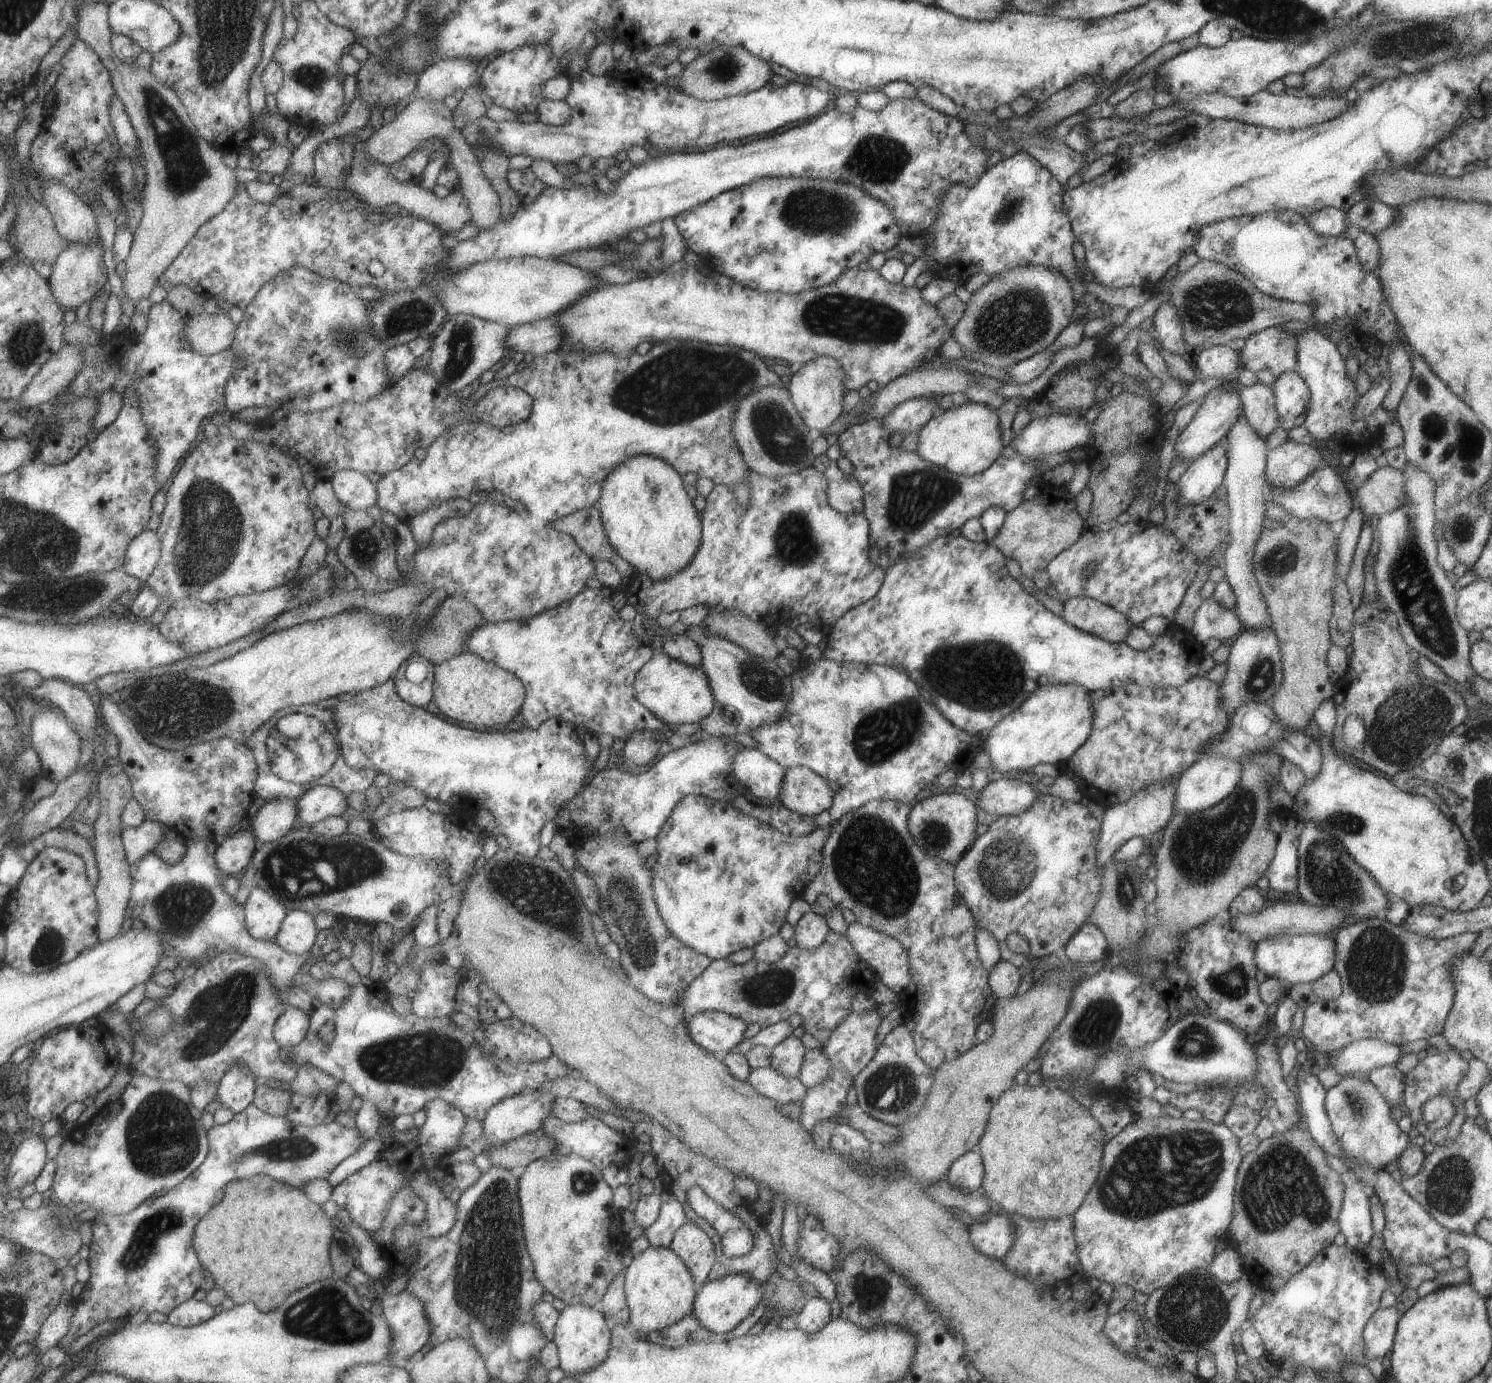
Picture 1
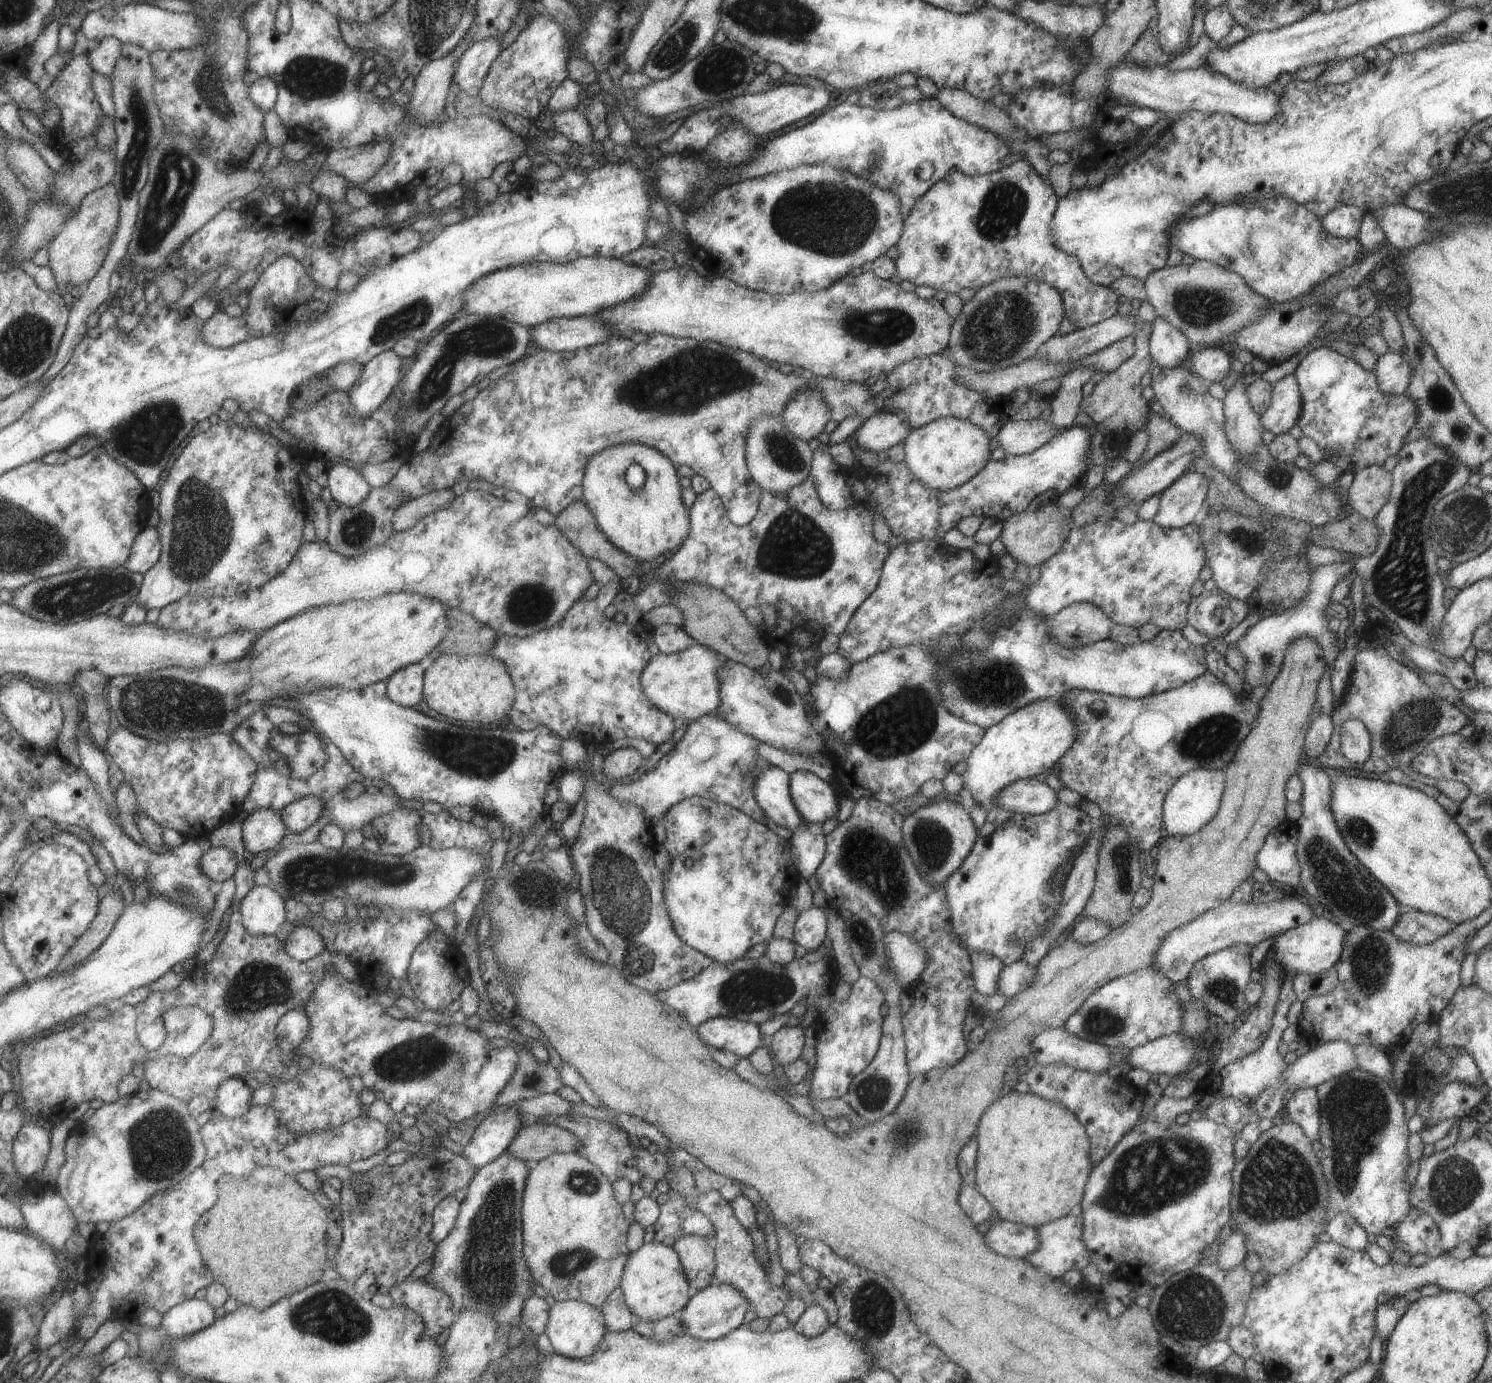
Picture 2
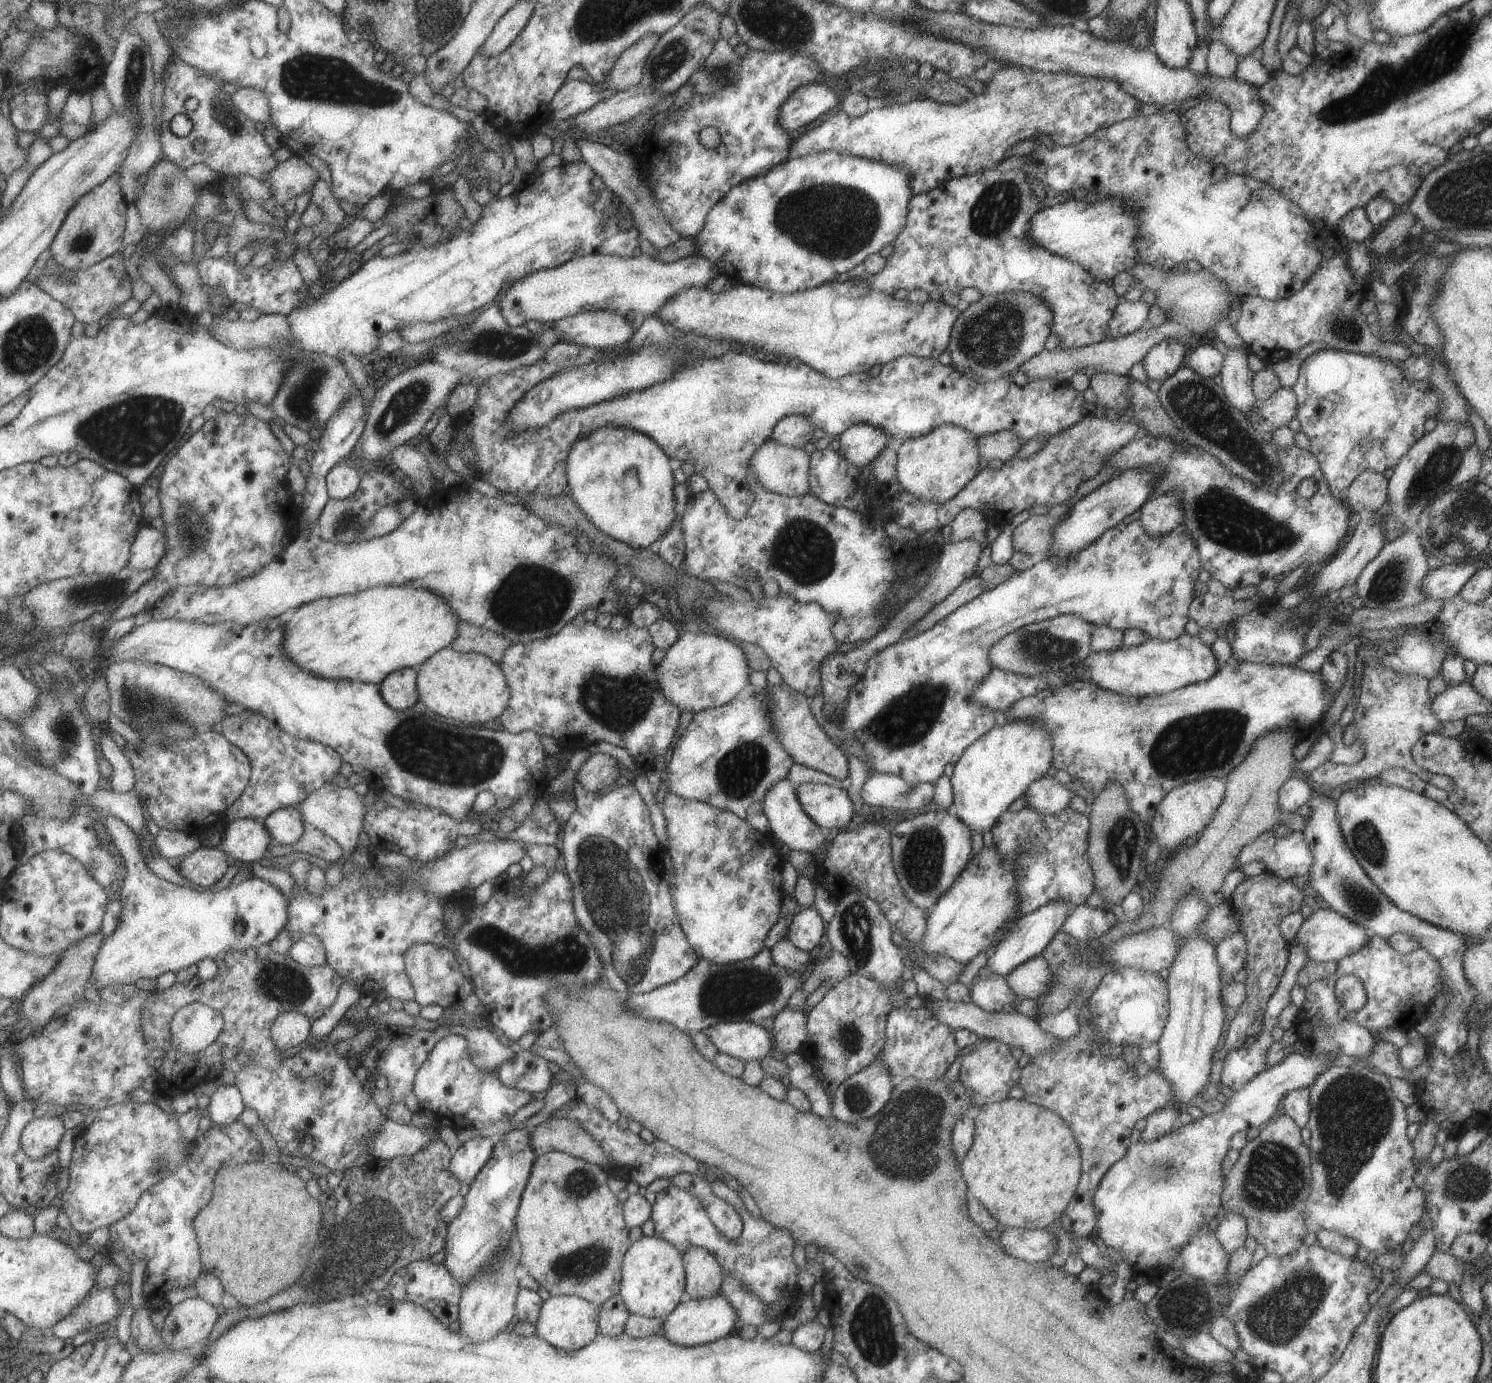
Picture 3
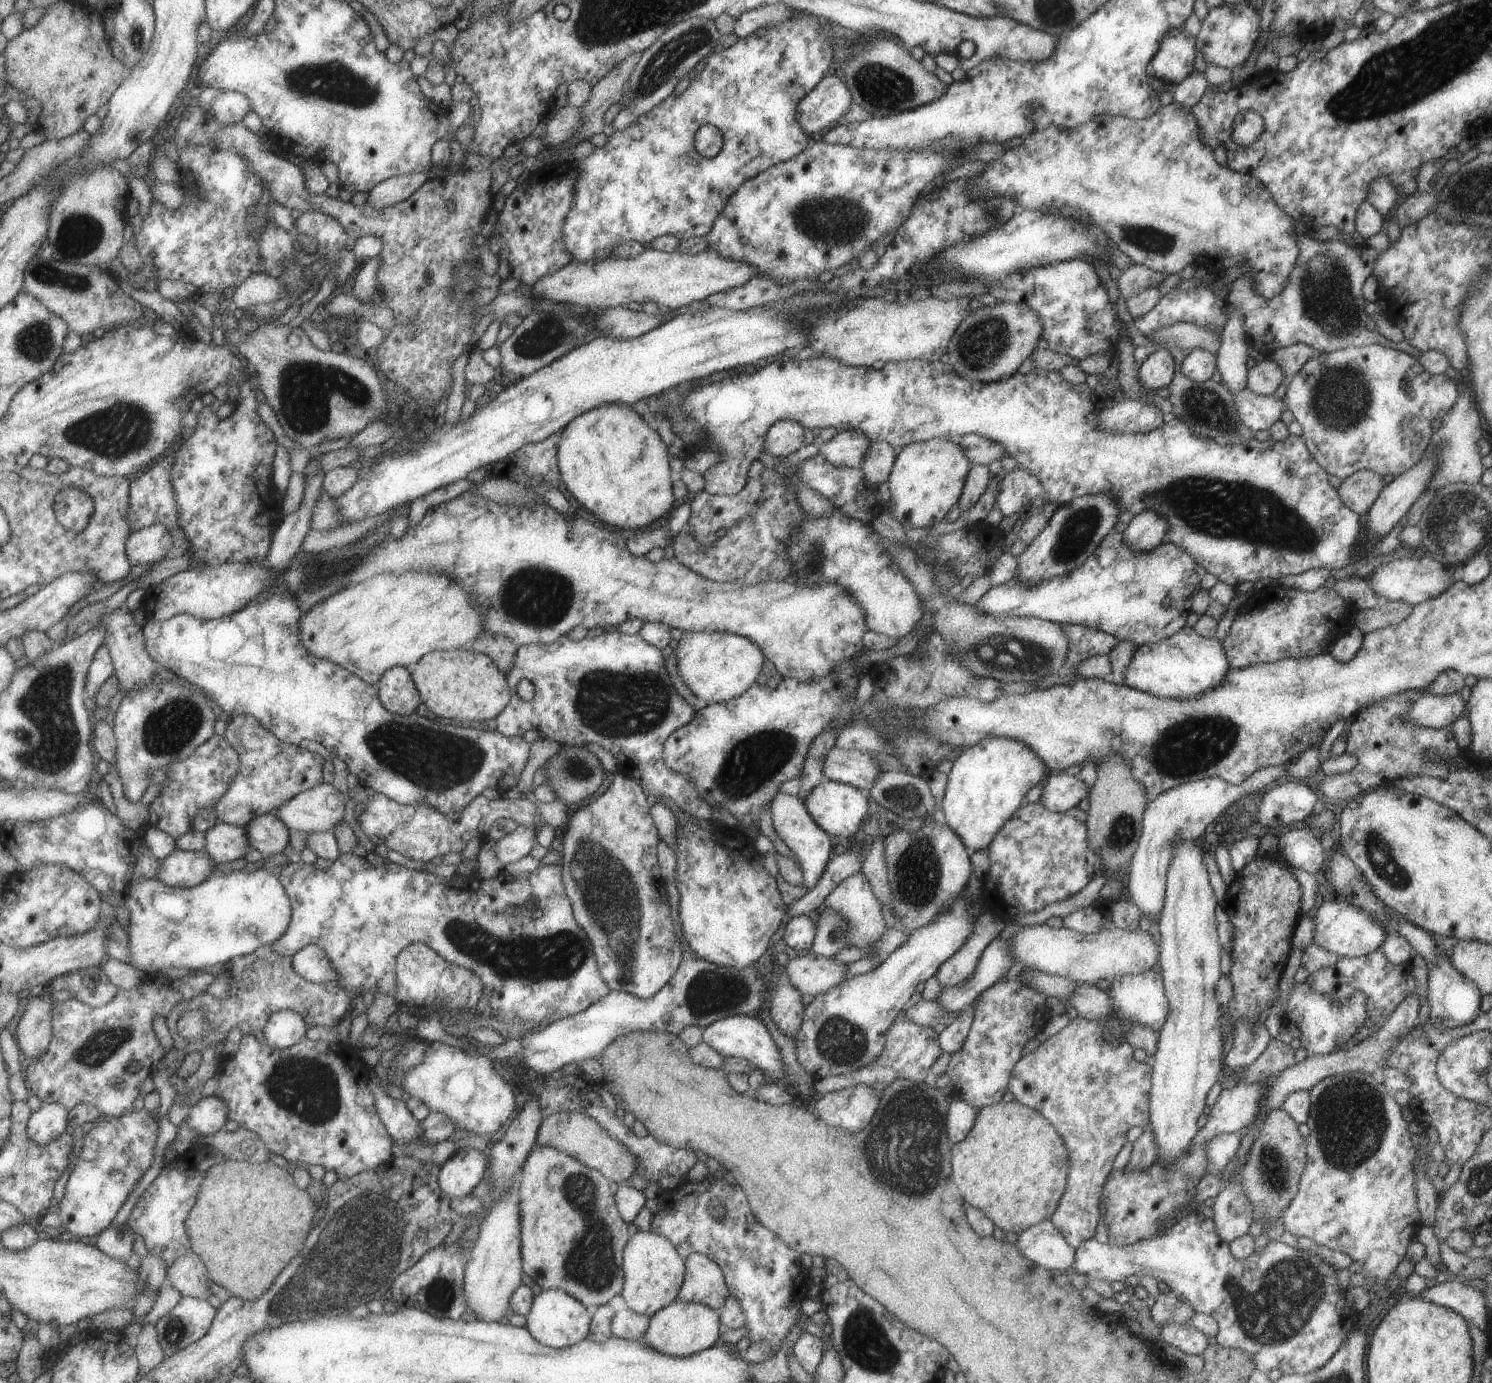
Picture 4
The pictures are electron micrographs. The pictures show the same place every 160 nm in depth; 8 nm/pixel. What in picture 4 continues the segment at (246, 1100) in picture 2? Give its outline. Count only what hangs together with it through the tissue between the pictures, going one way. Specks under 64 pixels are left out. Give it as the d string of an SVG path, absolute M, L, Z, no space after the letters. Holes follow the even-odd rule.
M220 1096L202 1098L189 1112L187 1122L197 1136L219 1132L229 1118L228 1102Z

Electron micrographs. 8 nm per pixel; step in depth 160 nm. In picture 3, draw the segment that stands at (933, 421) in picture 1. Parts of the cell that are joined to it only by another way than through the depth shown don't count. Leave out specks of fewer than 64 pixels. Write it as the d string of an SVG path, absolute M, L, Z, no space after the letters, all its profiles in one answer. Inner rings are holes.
M941 424L931 432L904 440L895 451L895 480L903 492L921 500L943 504L959 493L979 472L975 436L959 426Z

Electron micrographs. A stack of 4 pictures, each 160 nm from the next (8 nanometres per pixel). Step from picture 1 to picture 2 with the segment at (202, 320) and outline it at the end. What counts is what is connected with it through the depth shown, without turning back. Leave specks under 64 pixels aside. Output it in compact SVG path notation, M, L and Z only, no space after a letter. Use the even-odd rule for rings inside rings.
M217 312L204 321L203 340L215 348L228 348L250 339L245 318L231 318L227 312Z

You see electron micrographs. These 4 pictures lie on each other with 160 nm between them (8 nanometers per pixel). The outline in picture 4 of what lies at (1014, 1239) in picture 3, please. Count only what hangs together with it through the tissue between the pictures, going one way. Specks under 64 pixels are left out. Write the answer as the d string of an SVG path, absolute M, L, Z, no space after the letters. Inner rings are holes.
M1050 1220L1023 1229L1013 1245L1021 1256L1047 1270L1068 1272L1074 1262L1074 1250Z

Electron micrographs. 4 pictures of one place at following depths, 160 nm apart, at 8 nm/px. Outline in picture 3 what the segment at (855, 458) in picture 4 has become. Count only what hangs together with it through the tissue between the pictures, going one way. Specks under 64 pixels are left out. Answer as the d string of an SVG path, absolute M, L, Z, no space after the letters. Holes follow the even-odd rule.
M869 424L849 426L838 435L839 454L855 467L872 462L886 447L891 436Z

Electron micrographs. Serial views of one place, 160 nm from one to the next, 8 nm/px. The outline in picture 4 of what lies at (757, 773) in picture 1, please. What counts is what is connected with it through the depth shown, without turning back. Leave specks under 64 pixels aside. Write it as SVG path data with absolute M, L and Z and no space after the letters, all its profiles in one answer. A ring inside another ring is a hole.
M777 791L769 804L769 814L777 837L797 856L797 864L800 866L806 890L811 890L828 863L833 838L815 824L799 796Z

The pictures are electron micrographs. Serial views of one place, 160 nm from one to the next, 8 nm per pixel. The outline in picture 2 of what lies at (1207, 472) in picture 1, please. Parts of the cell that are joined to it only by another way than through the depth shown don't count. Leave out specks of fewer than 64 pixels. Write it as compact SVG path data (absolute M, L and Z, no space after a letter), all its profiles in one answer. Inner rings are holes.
M1193 469L1181 474L1165 488L1152 522L1165 529L1180 528L1194 523L1204 508L1207 493L1207 478Z

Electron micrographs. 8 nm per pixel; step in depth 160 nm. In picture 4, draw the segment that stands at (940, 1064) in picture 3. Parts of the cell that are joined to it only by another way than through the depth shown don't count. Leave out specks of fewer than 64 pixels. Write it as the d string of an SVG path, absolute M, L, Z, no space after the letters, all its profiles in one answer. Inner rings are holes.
M903 1010L899 1011L893 1022L889 1025L883 1050L871 1062L868 1062L865 1066L859 1068L859 1070L846 1075L816 1079L814 1081L814 1089L817 1092L817 1096L840 1091L856 1084L866 1084L877 1093L880 1093L895 1079L907 1079L913 1082L925 1080L927 1070L931 1068L931 1064L942 1053L938 1043L939 1029L915 1024L907 1020L902 1012Z

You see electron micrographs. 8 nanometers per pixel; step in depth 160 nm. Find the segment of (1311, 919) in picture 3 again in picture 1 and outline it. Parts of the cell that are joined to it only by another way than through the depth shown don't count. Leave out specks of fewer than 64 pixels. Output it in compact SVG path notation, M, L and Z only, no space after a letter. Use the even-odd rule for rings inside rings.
M1279 934L1255 944L1255 967L1266 977L1287 980L1291 984L1314 982L1334 969L1335 942L1326 934Z

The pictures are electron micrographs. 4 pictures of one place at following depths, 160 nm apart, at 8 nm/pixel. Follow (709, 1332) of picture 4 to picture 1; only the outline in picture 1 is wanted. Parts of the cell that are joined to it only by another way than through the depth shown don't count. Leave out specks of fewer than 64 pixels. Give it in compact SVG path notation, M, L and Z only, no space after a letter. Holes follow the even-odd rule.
M735 1274L706 1281L695 1294L695 1320L718 1338L735 1329Z

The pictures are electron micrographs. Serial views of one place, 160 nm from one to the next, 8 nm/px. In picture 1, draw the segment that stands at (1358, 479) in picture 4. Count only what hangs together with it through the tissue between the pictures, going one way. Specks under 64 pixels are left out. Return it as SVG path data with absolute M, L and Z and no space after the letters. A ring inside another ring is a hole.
M1388 465L1374 470L1355 490L1355 502L1365 519L1391 512L1405 502L1403 472Z

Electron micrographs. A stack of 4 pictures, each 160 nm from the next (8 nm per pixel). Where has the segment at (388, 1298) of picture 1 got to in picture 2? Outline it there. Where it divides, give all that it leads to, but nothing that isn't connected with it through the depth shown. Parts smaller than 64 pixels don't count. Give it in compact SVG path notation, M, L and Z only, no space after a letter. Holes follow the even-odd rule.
M411 1276L386 1291L395 1305L407 1306L425 1318L427 1332L435 1338L446 1328L450 1328L456 1318L454 1305L443 1288L435 1288L426 1278L413 1279Z

